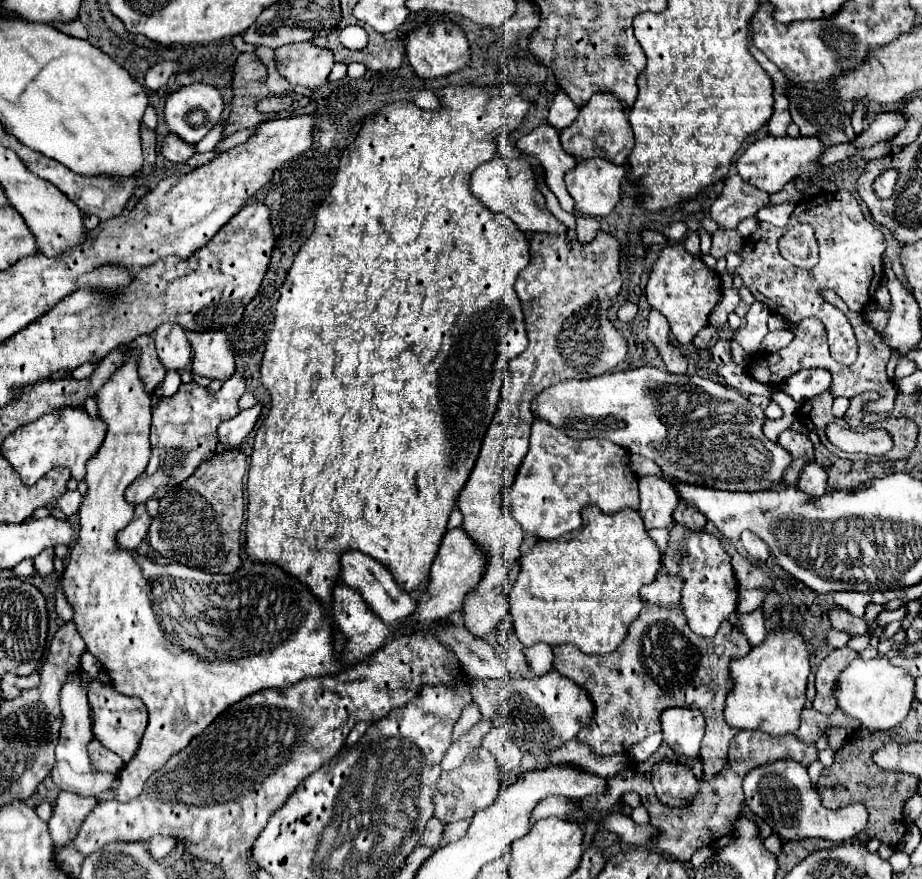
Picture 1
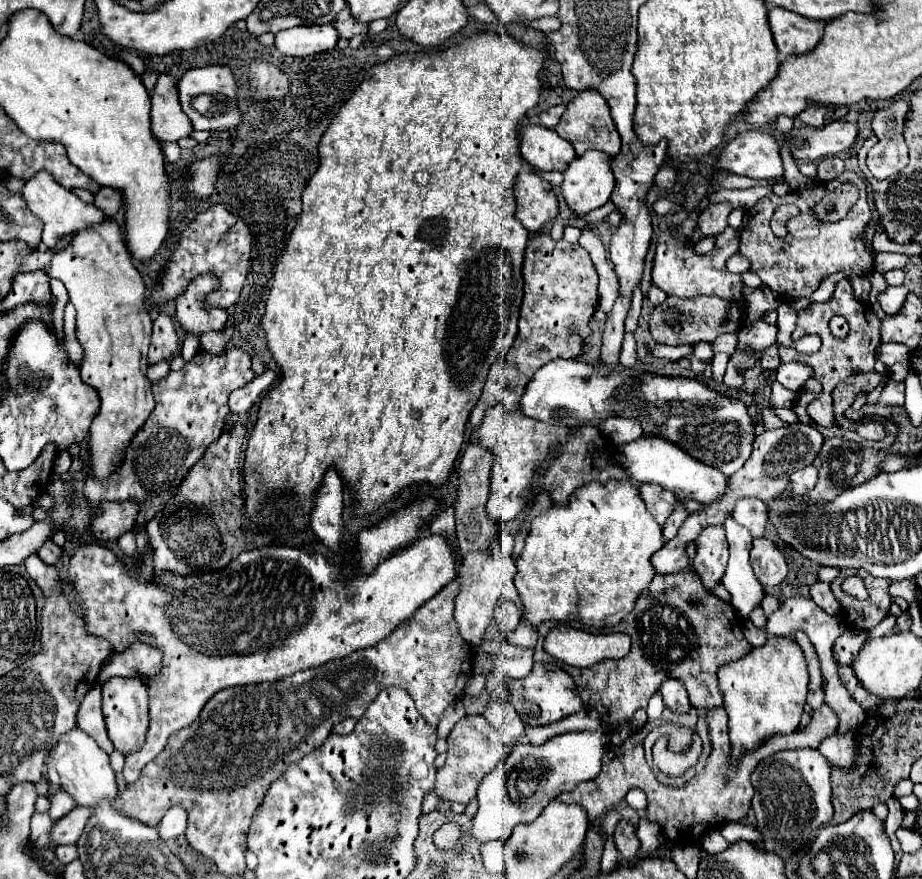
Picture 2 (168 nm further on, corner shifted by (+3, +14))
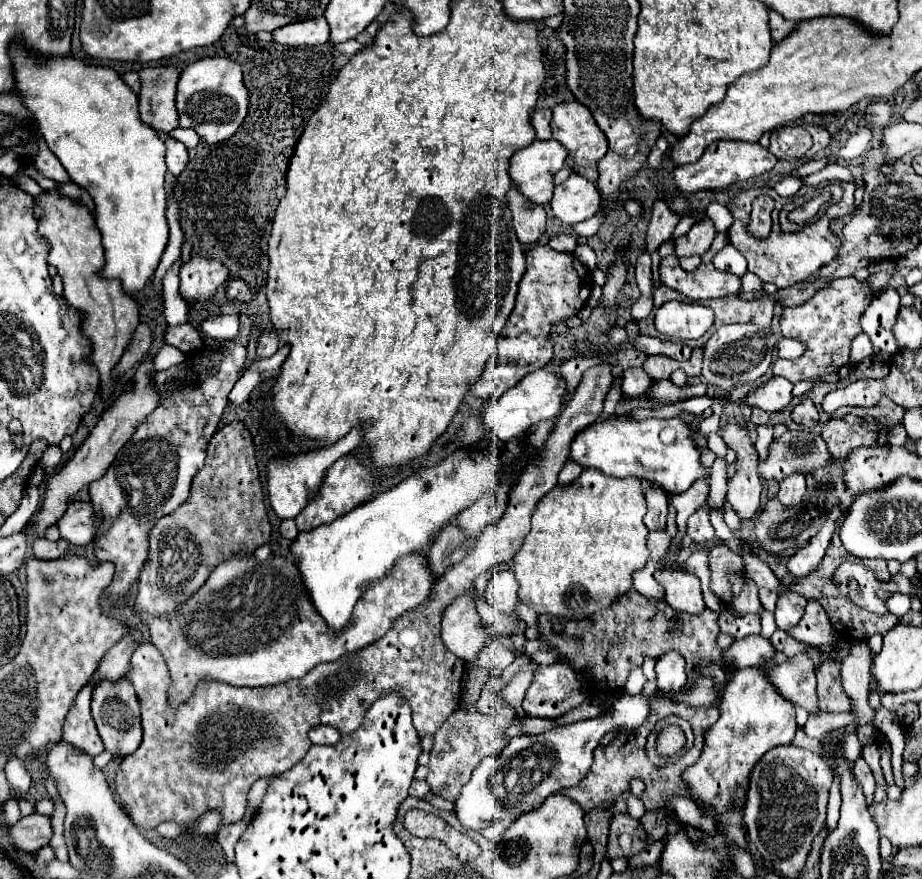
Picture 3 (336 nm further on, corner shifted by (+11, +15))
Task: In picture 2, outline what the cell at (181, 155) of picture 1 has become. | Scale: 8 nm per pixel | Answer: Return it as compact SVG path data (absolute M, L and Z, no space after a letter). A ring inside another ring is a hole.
M159 74L157 86L151 94L151 130L159 140L177 142L193 132L191 120L181 110L175 78L169 74Z

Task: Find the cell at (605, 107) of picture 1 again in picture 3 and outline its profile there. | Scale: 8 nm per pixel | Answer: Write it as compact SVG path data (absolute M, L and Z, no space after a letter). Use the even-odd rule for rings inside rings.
M567 101L559 103L553 109L553 119L551 119L551 129L553 129L553 139L559 141L567 149L567 165L575 171L581 173L589 181L597 181L597 161L607 153L607 137L601 133L601 129L595 125L595 119L585 105L577 101Z

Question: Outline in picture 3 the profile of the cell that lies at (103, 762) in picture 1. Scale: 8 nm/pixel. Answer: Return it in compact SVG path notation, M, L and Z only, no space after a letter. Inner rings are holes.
M85 685L77 693L77 697L65 717L65 723L63 723L63 743L73 745L79 751L93 757L103 751L103 741L97 733L97 727L91 717L91 709L89 709L91 691L93 691L93 687Z

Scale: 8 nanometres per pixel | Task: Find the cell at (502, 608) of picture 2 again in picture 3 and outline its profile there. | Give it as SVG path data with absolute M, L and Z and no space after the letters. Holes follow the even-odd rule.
M509 569L509 571L499 571L495 573L491 579L489 579L489 589L485 593L487 601L499 609L501 613L511 613L517 605L517 591L519 591L519 585L517 585L517 577L515 573Z

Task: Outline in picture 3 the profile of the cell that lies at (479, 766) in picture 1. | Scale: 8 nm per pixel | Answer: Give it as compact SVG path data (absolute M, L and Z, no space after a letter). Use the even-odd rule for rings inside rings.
M457 709L449 719L437 729L435 743L429 757L427 783L431 791L443 799L455 801L461 787L471 779L473 769L489 755L499 755L503 751L503 731L495 725L489 715L477 713L475 709Z

